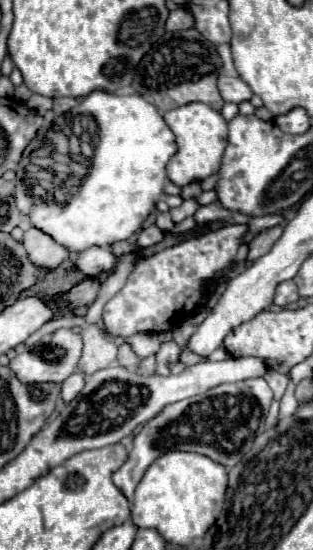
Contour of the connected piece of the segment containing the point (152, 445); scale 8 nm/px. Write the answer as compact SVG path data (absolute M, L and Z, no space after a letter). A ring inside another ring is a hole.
M263 377L245 379L239 383L217 385L201 395L187 397L183 401L167 405L159 415L155 415L143 429L135 435L133 445L129 449L127 461L111 475L115 487L133 501L133 491L141 481L147 467L167 451L195 451L211 457L213 461L233 469L253 445L253 439L267 431L267 411L273 399L273 391ZM215 399L215 401L211 401Z

